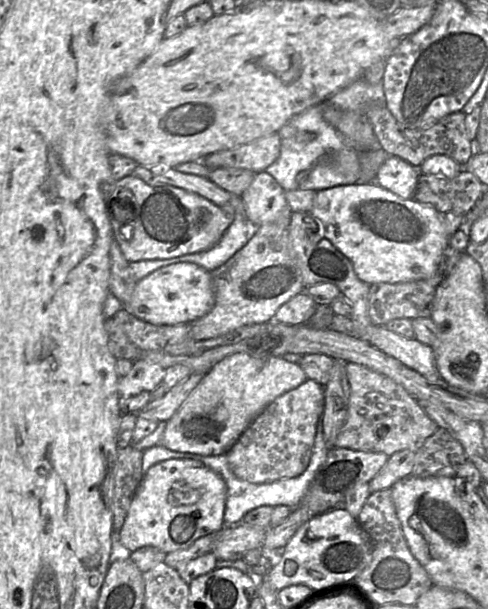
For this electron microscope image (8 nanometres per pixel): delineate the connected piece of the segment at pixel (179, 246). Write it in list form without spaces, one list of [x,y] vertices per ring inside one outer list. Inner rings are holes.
[[[128,175],[119,180],[113,181],[107,187],[106,207],[107,207],[108,217],[110,219],[112,232],[113,232],[113,239],[118,242],[123,255],[130,263],[141,261],[141,260],[170,259],[170,258],[180,257],[180,256],[187,255],[187,254],[193,254],[193,253],[198,253],[198,252],[209,250],[210,248],[212,248],[214,245],[216,245],[219,242],[224,232],[228,229],[228,227],[231,225],[231,223],[233,222],[235,218],[235,213],[233,209],[224,209],[221,206],[218,206],[217,204],[211,202],[207,198],[197,193],[187,191],[186,189],[176,187],[173,185],[152,186],[146,183],[144,180],[134,175]],[[126,227],[131,228],[131,234],[128,234],[128,232],[126,232],[126,235],[129,235],[129,237],[131,237],[131,239],[127,242],[122,237],[123,228],[126,228]]]

